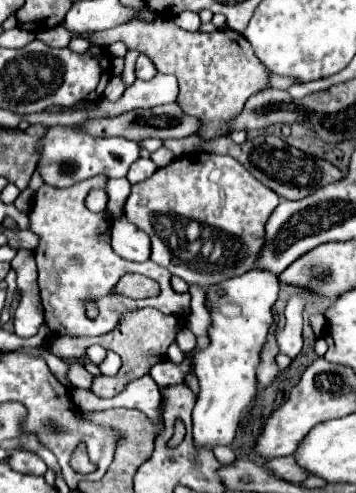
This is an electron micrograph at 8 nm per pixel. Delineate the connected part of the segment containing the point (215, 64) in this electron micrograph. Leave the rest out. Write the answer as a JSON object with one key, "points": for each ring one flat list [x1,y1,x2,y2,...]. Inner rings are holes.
{"points":[[159,16,151,24,133,20,133,22,115,26,111,30,93,32,93,34,91,32,79,34,73,30,65,30,63,24,37,34,37,38,41,38,45,44,55,48,69,46,73,36,85,38,97,46,123,42,127,50,137,50,139,54,145,54,159,72,173,74,175,78,181,76,177,104,187,116,193,116,201,122,201,128,197,132,197,138,201,142,211,142,215,138,227,136,231,132,231,120,243,110,245,100,253,92,259,92,261,88,269,88,267,84,269,70,257,60,247,40,233,30,215,30,211,34,187,32,179,28,173,20,161,20]]}

